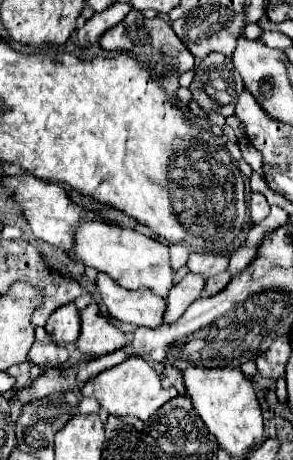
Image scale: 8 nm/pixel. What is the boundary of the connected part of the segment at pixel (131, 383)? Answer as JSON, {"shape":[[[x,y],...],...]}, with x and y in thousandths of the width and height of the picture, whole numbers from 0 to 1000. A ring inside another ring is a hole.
{"shape":[[[440,776],[420,789],[372,798],[345,807],[331,820],[304,824],[283,846],[283,863],[324,863],[338,880],[372,898],[399,907],[468,907],[481,915],[502,915],[556,876],[584,867],[584,854],[556,846],[543,815],[529,811],[522,793],[509,785],[488,785],[481,776]]]}

